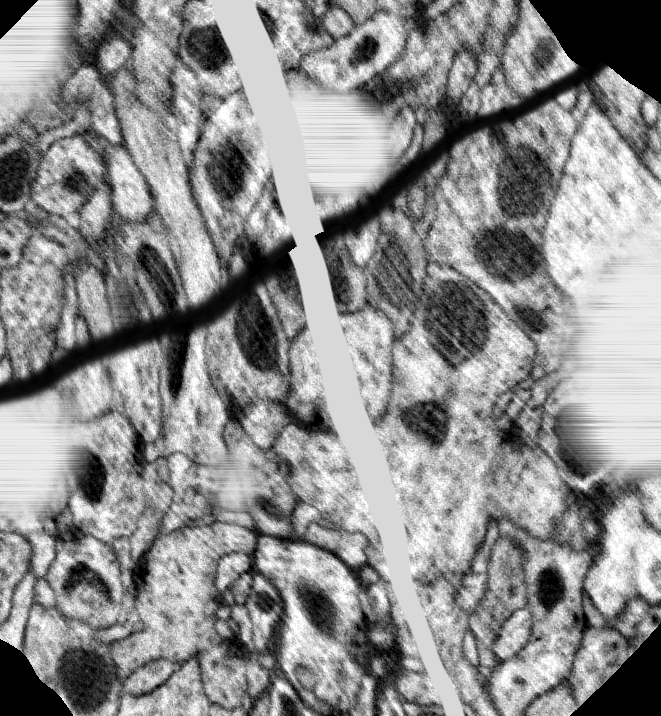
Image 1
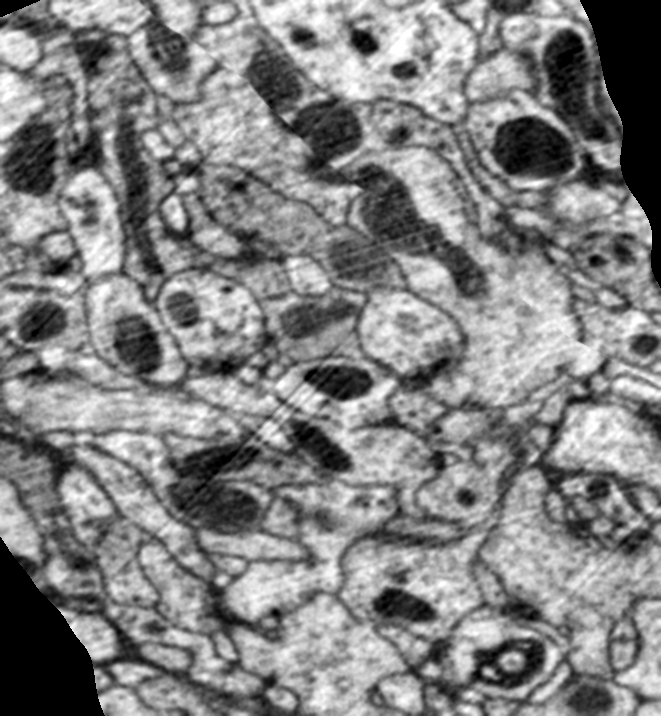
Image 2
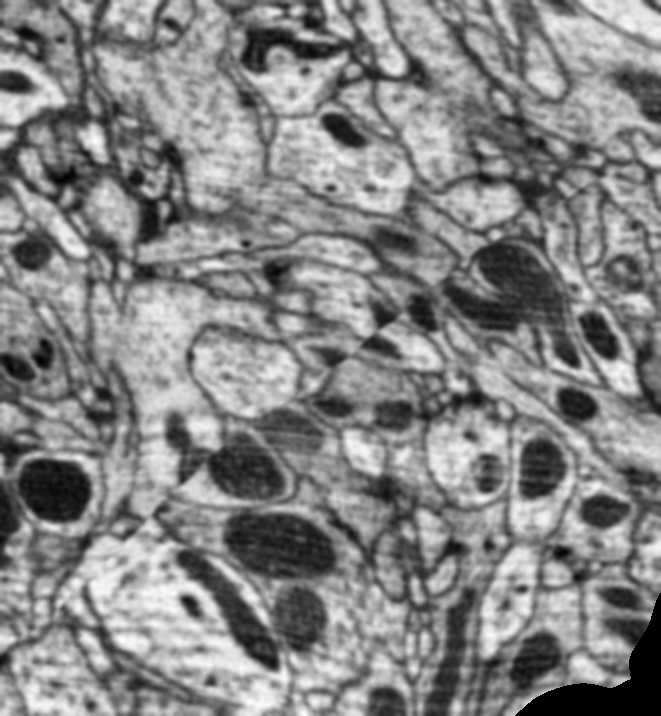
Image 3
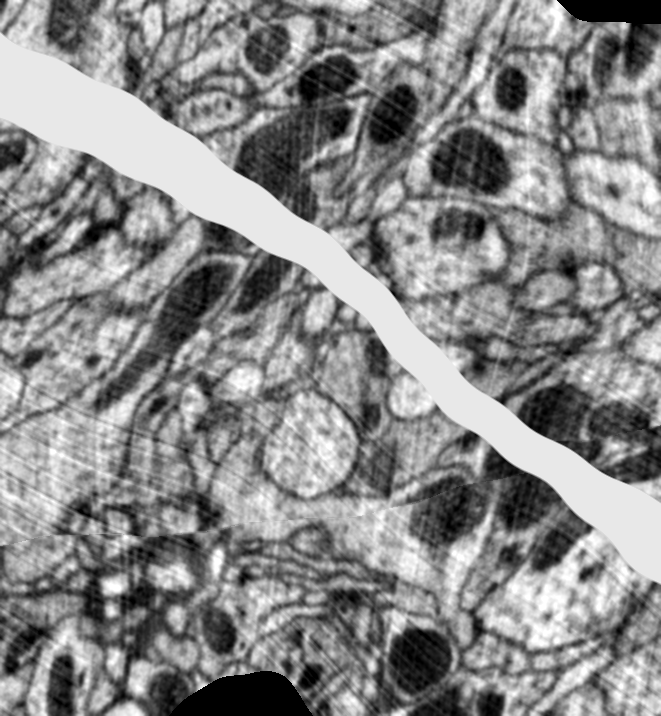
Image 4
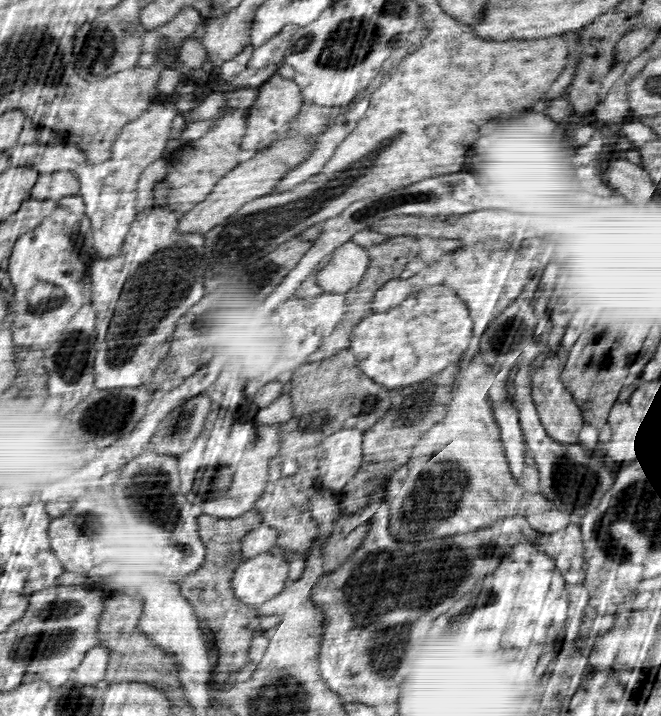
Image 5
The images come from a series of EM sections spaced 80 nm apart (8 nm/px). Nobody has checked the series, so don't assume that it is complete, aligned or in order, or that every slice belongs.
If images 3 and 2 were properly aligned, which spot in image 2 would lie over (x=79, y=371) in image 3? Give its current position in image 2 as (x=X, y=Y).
(x=557, y=266)

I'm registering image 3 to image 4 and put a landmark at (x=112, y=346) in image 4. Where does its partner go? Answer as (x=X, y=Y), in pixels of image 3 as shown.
(x=345, y=191)

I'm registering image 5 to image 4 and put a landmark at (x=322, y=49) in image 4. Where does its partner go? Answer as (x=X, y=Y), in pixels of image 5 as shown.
(x=43, y=349)

